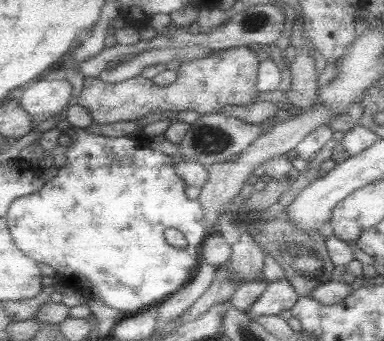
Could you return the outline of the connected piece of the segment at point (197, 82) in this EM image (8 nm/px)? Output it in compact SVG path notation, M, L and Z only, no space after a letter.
M248 47L212 51L209 56L182 62L169 86L155 86L139 75L115 84L87 77L76 104L89 111L93 124L136 121L150 112L161 113L164 110L193 111L200 115L219 112L225 104L243 106L255 102L254 96L258 95L255 91L257 67L258 58Z

